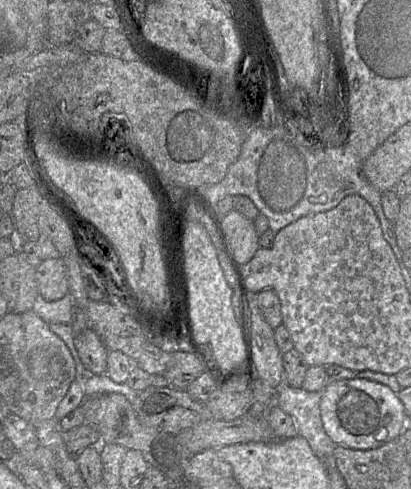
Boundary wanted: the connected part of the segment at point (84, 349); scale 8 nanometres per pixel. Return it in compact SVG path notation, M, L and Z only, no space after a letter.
M88 328L77 334L74 338L74 344L87 370L96 375L106 373L109 350L93 328Z

